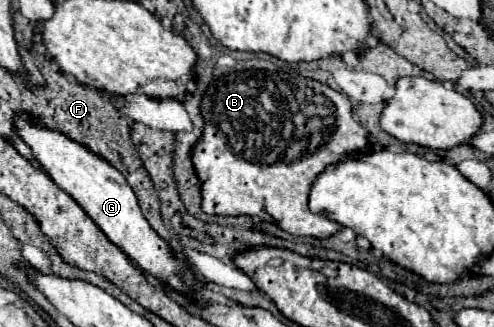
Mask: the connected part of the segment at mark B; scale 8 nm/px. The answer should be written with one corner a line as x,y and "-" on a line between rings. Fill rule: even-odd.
234,70
212,80
202,96
200,112
204,118
204,138
192,148
192,166
200,180
202,210
206,214
246,214
272,220
294,236
328,238
342,228
338,222
308,210
308,192
314,178
326,166
336,164
346,154
368,148
368,132
352,118
350,98
346,94
296,72

